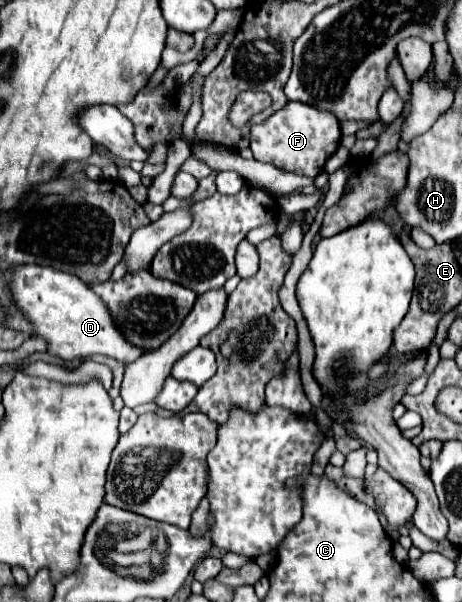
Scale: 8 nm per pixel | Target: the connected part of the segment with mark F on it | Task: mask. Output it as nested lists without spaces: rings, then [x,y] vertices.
[[[289,101],[283,109],[275,111],[271,119],[251,127],[249,147],[257,161],[271,163],[305,177],[317,177],[319,171],[323,171],[325,161],[337,151],[339,139],[341,129],[337,117],[311,105]]]

